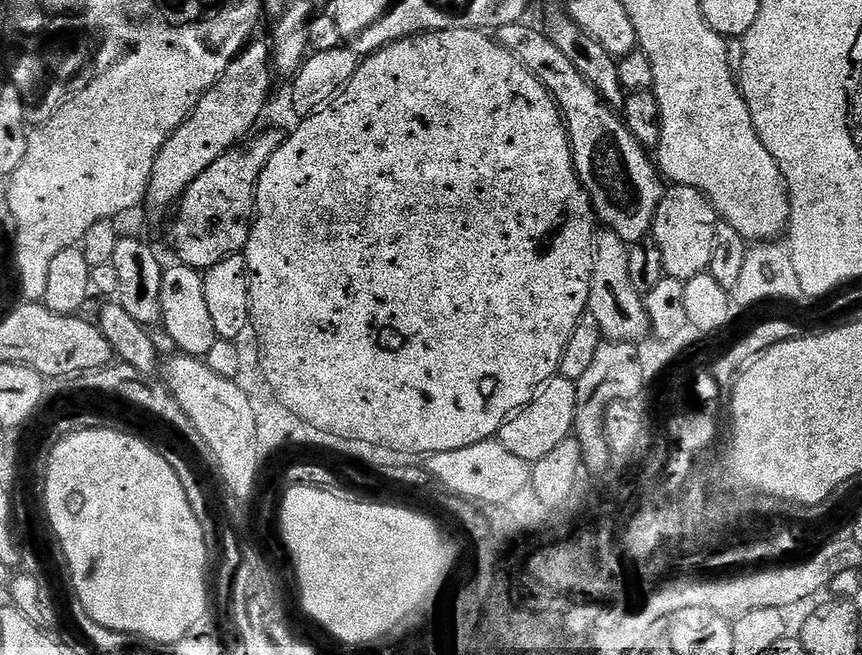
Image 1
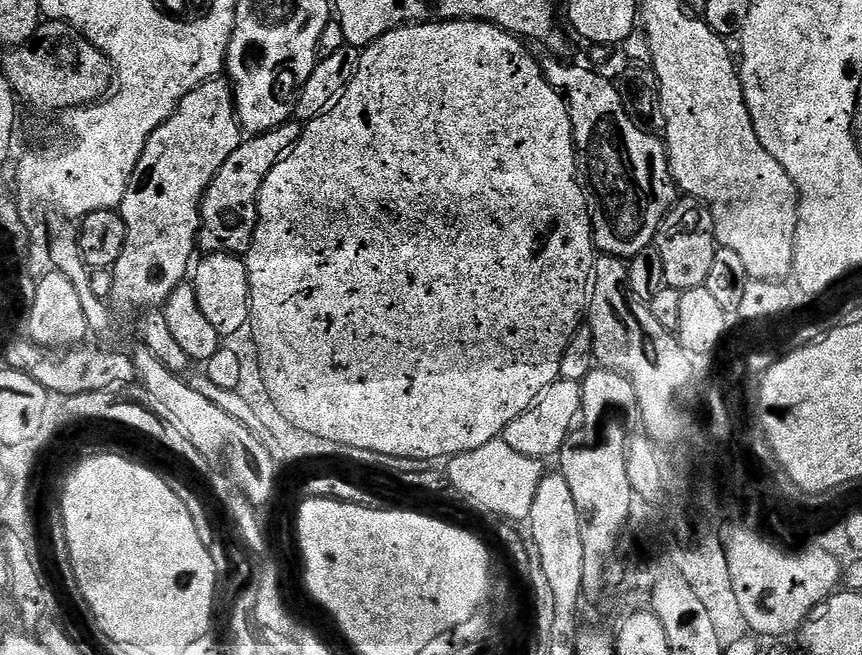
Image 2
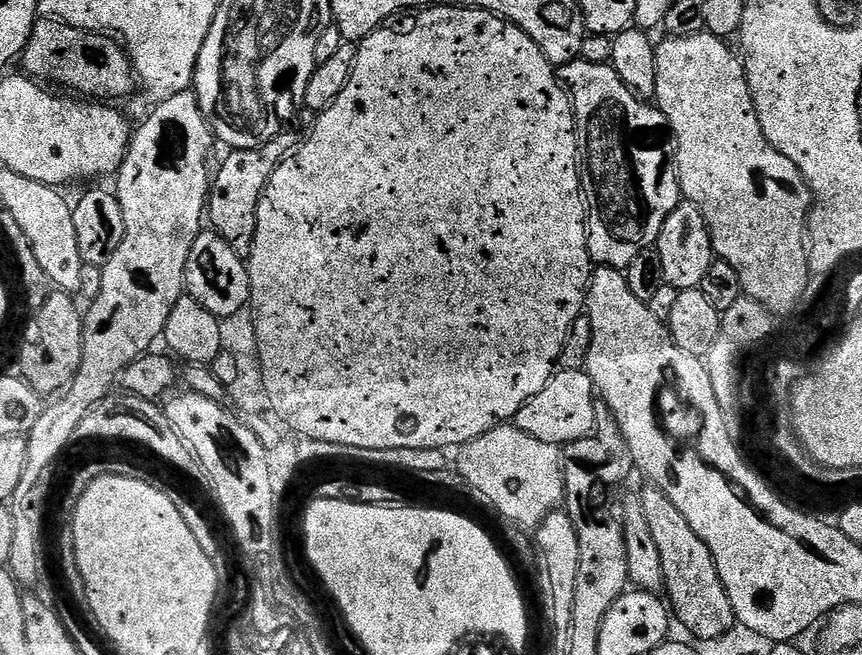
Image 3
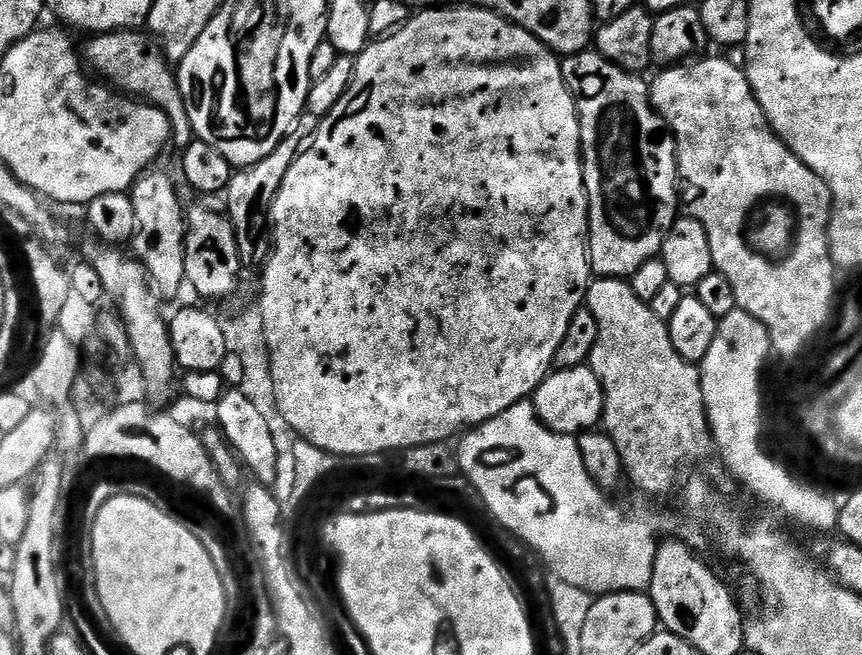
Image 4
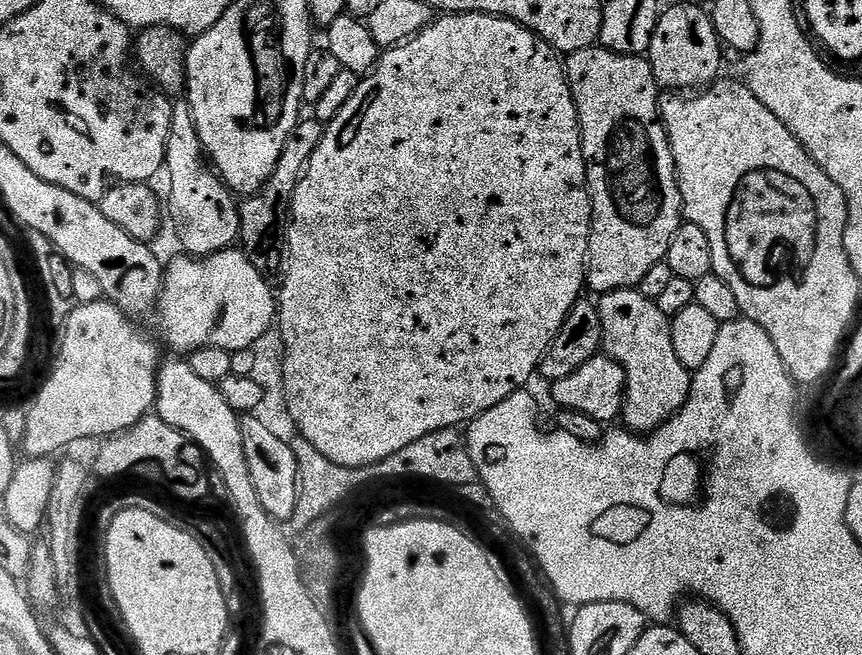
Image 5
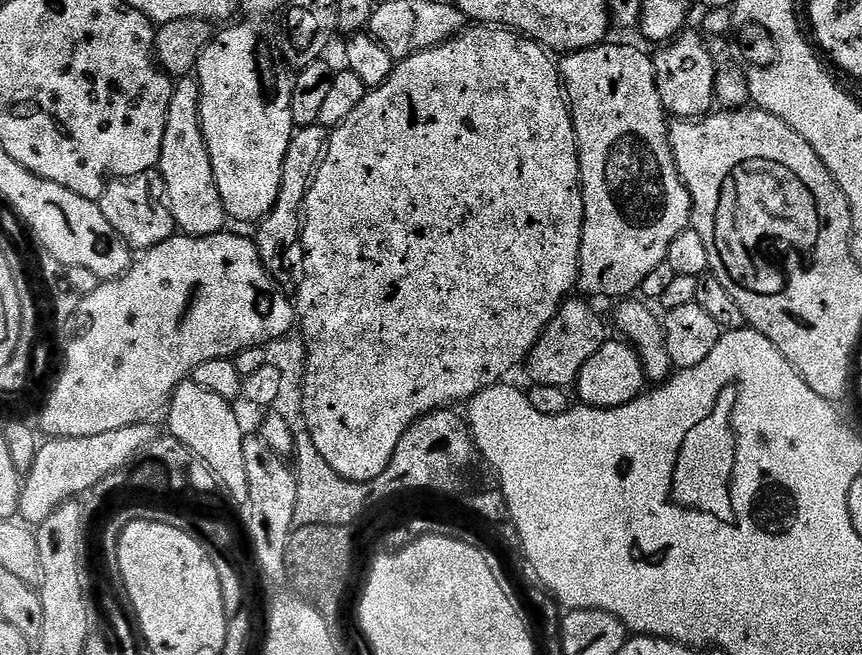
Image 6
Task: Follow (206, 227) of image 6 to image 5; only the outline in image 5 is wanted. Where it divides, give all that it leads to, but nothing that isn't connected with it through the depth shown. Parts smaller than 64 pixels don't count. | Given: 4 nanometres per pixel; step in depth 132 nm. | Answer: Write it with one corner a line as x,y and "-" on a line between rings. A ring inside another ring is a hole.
184,98
177,99
172,106
172,132
166,142
163,171
166,176
168,172
166,216
172,219
172,228
184,247
181,249
187,255
199,258
233,247
240,239
238,200
210,167
192,117
192,107

